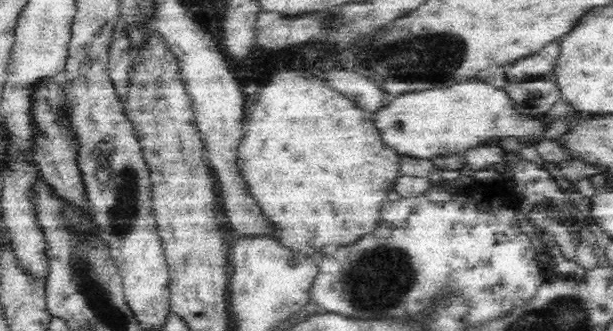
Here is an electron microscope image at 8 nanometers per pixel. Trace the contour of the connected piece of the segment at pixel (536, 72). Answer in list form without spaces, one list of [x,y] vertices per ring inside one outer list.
[[[561,36],[551,38],[545,46],[541,46],[534,53],[513,61],[509,65],[502,65],[506,84],[525,84],[525,82],[557,81],[557,66],[561,56]]]

